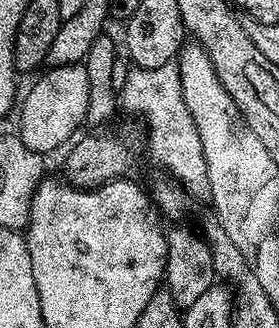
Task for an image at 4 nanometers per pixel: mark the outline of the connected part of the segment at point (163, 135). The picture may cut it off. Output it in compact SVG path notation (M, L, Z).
M176 62L159 65L159 69L136 68L132 81L123 85L119 92L119 103L133 115L142 115L149 126L149 155L162 167L166 176L180 183L190 196L209 199L211 181L207 181L207 161L203 157L203 143L187 113L187 103L183 101L183 85L177 72Z

